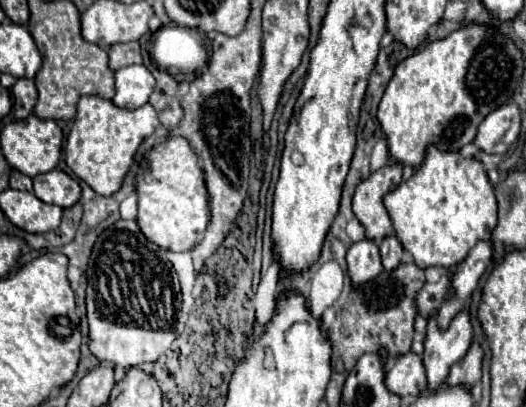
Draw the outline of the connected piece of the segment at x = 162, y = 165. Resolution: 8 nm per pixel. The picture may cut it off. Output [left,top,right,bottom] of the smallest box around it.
[135,136,211,252]

